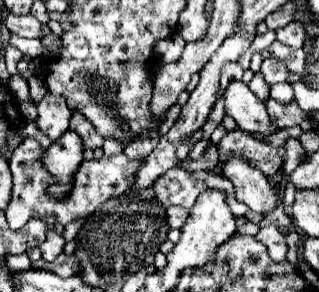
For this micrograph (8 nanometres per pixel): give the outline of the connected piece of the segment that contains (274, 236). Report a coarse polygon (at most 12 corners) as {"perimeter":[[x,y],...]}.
{"perimeter":[[274,225],[262,227],[256,239],[274,263],[286,261],[288,245]]}

